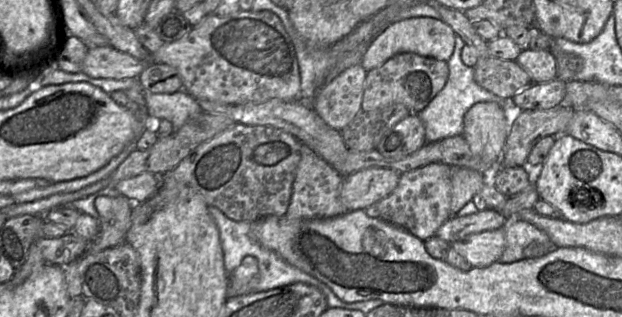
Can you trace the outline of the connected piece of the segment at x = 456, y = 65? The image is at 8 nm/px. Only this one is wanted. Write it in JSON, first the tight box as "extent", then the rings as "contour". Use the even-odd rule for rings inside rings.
{"extent":[417,35,512,143],"contour":[[[458,35],[455,36],[455,46],[452,56],[447,61],[449,75],[443,89],[433,98],[426,108],[417,113],[425,128],[425,139],[434,143],[447,137],[457,136],[463,131],[465,113],[474,104],[493,101],[501,104],[505,109],[512,110],[511,99],[502,100],[500,97],[484,89],[474,79],[474,68],[467,66],[461,59],[461,51],[465,42]]]}

